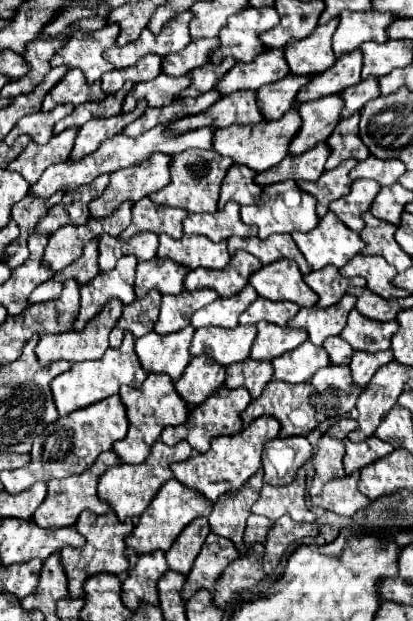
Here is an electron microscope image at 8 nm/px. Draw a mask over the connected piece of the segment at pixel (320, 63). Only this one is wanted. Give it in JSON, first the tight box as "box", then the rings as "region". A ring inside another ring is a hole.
{"box":[283,19,339,75],"region":[[[337,19],[325,25],[317,25],[317,29],[309,37],[301,41],[291,41],[283,49],[293,75],[317,75],[333,67],[335,53],[331,47],[331,37],[337,25],[339,25]]]}

